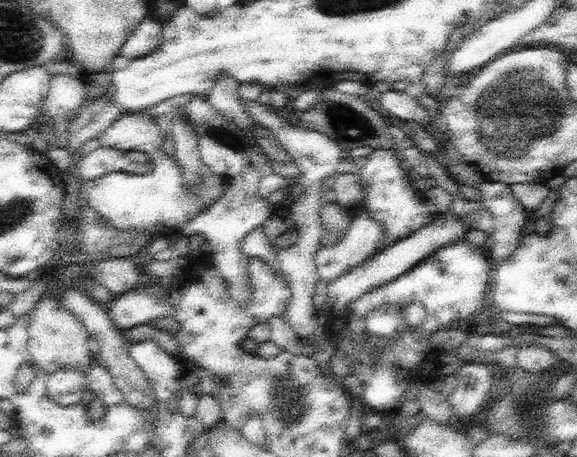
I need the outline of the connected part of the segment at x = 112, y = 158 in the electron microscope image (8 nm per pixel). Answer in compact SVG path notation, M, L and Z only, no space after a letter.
M100 147L84 156L77 173L84 181L92 181L118 171L133 175L147 175L151 174L153 168L154 163L150 156L140 150L122 151Z

